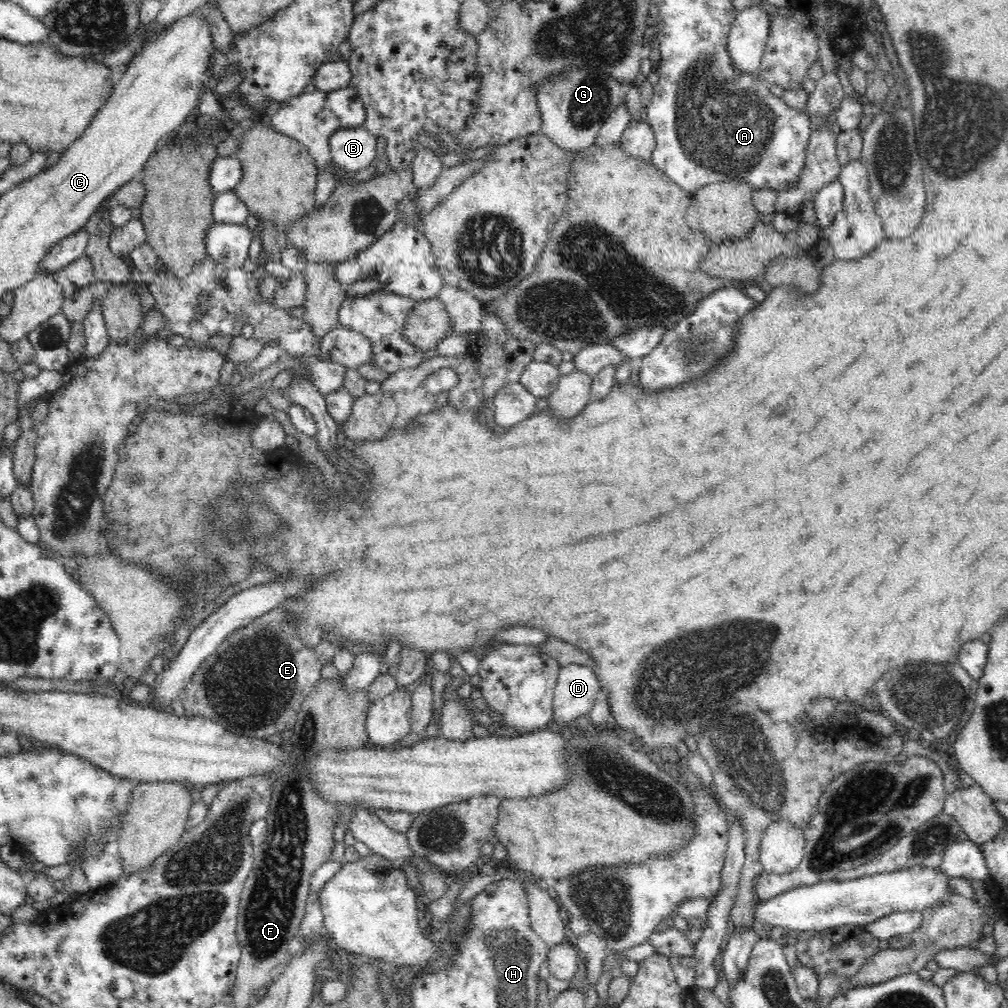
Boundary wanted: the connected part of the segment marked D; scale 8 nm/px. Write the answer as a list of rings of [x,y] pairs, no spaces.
[[[589,666],[562,667],[553,694],[553,727],[569,729],[577,718],[592,711],[602,692],[600,680]]]

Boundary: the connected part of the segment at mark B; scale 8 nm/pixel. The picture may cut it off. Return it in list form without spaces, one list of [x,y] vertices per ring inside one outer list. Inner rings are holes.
[[[363,127],[338,128],[329,145],[336,169],[346,173],[368,168],[382,151],[380,140]]]

